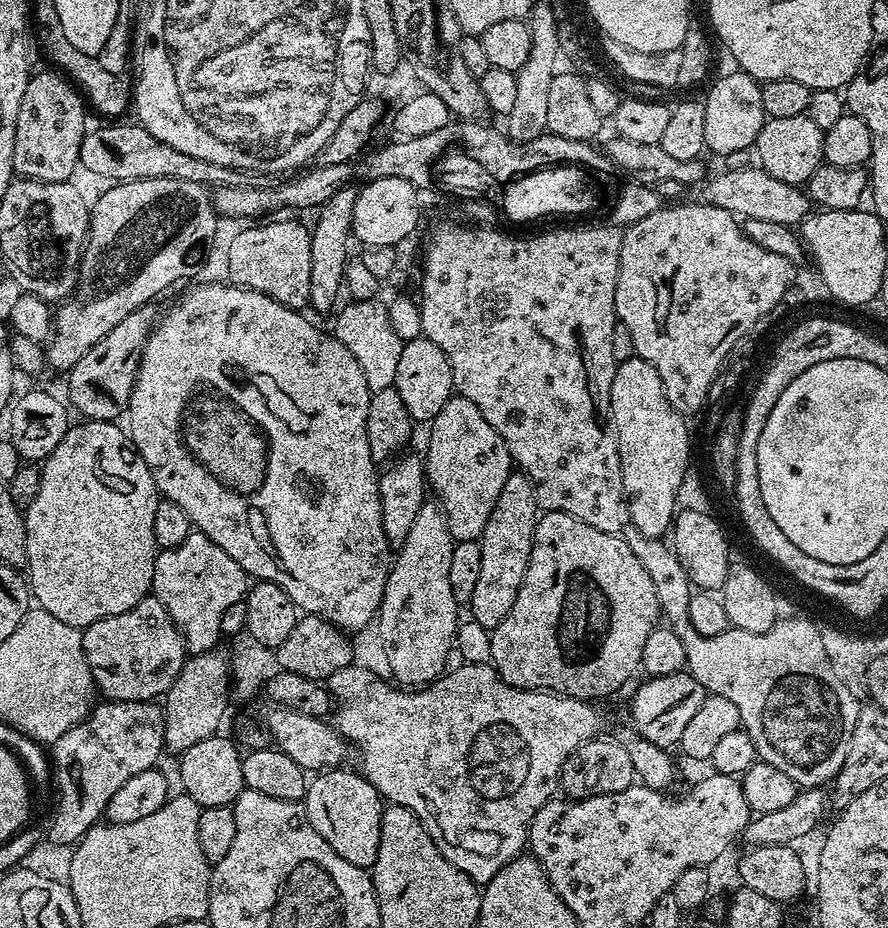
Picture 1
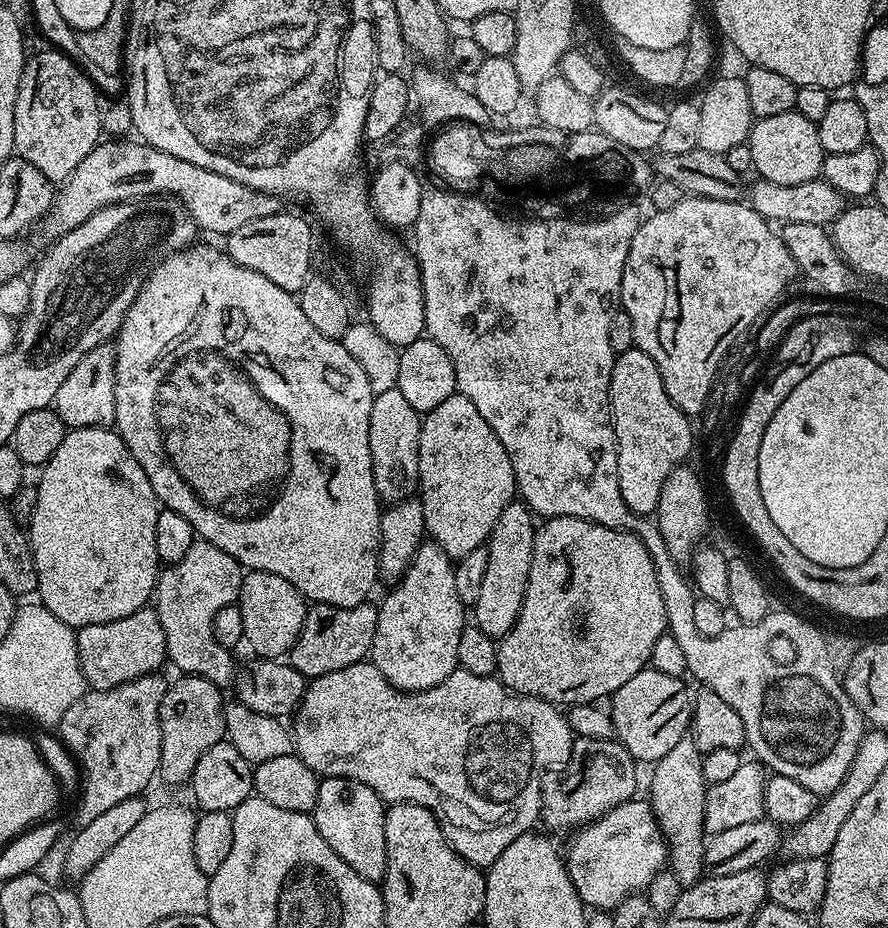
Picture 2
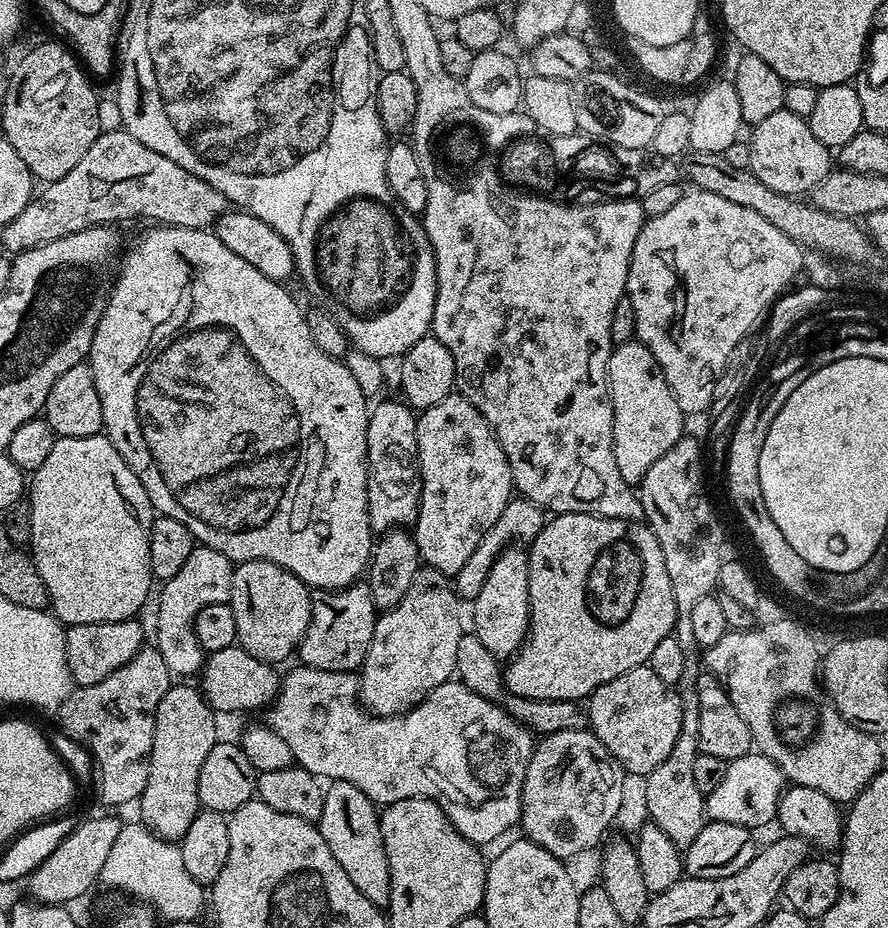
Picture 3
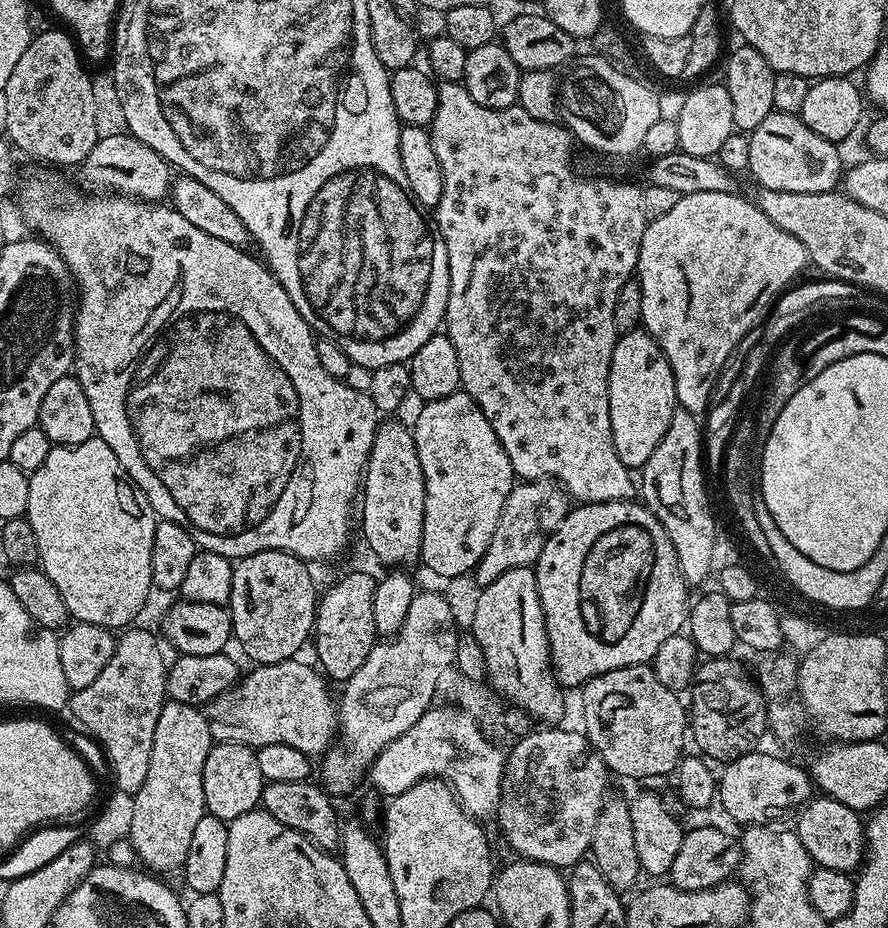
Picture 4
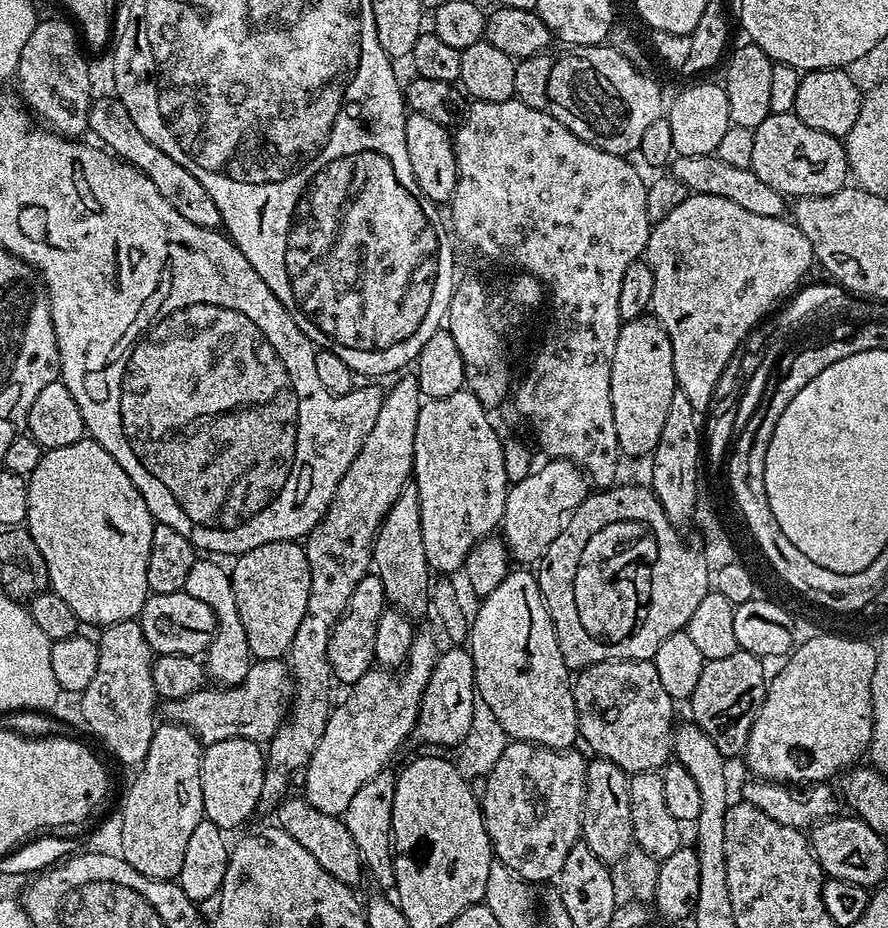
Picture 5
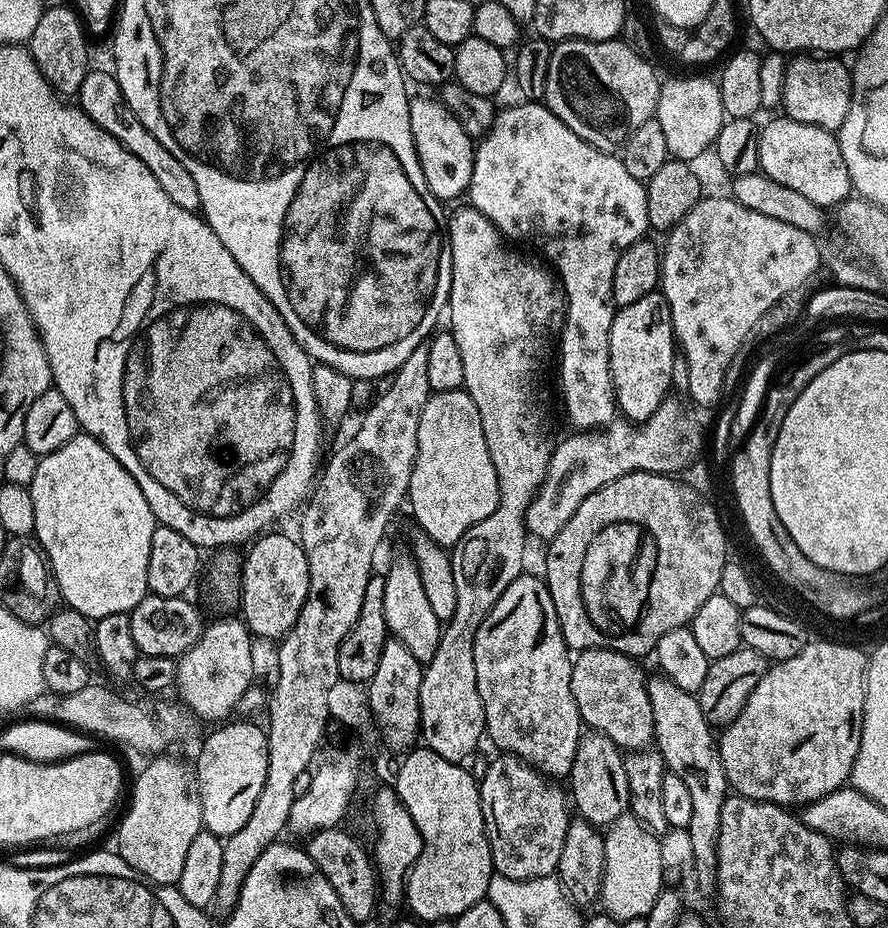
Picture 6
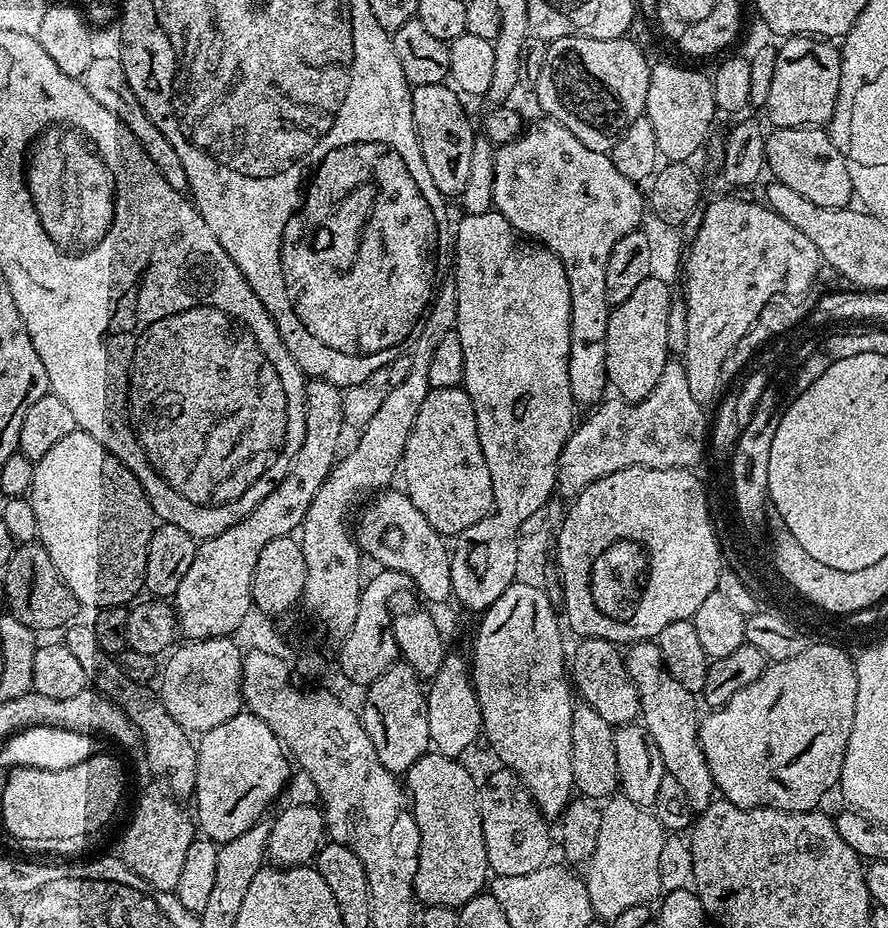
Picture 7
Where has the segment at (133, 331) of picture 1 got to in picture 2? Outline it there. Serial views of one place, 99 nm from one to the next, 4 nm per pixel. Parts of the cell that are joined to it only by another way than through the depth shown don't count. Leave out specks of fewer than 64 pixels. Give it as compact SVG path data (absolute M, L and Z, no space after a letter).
M111 343L99 344L70 370L66 382L58 386L58 394L54 401L54 411L60 415L65 429L73 428L112 428L116 423L116 349Z

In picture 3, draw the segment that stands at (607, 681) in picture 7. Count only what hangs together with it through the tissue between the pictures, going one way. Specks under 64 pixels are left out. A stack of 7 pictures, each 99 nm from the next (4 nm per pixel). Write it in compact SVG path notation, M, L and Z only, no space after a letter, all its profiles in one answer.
M641 666L618 674L618 678L598 686L598 690L587 697L590 731L606 750L610 750L625 773L647 777L659 764L666 762L666 754L674 750L674 742L681 736L683 728L680 727L684 724L684 708L676 691L673 685L662 682L652 668Z

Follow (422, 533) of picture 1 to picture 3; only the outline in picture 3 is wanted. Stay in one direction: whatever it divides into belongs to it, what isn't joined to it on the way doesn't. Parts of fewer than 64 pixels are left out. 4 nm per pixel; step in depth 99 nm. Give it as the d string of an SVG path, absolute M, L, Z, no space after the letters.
M421 571L414 578L410 590L406 590L406 598L398 602L398 606L381 611L376 617L374 638L370 642L370 650L364 659L364 667L359 673L360 702L373 716L401 716L409 712L416 704L421 704L425 696L453 679L458 658L458 642L462 635L460 629L461 601L449 577L441 572Z

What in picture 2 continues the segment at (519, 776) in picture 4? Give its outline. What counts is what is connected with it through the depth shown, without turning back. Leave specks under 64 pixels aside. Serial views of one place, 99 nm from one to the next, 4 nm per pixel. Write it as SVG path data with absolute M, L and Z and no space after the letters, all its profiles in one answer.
M573 739L572 753L559 769L560 777L553 782L552 788L548 782L540 785L540 820L549 820L556 828L569 829L583 826L589 820L597 820L603 812L637 795L636 768L637 761L615 739Z

